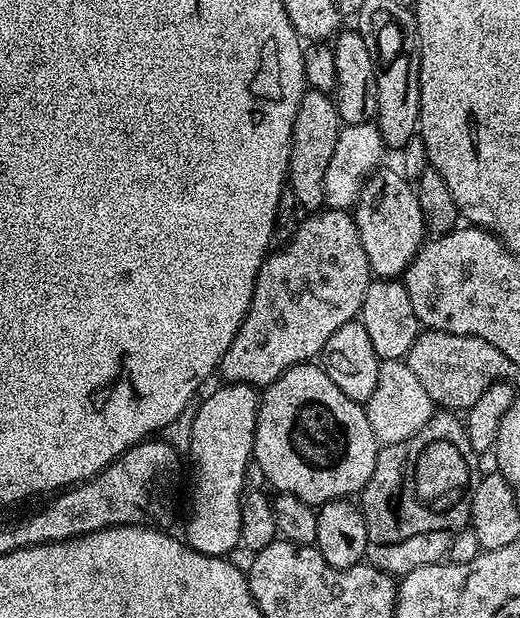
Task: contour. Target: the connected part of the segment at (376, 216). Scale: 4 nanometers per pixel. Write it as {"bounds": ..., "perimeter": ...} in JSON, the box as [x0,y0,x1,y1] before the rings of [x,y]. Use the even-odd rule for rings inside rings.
{"bounds":[351,167,427,279],"perimeter":[[[382,167],[366,179],[351,216],[369,260],[369,272],[377,279],[400,278],[427,240],[416,188],[396,168]]]}

